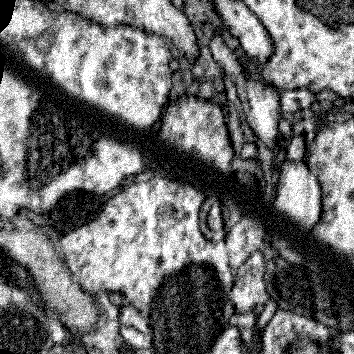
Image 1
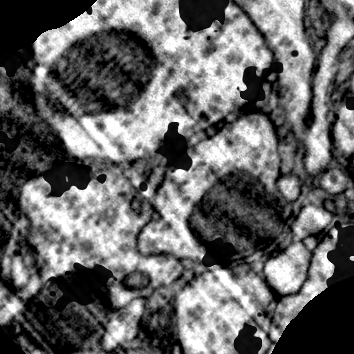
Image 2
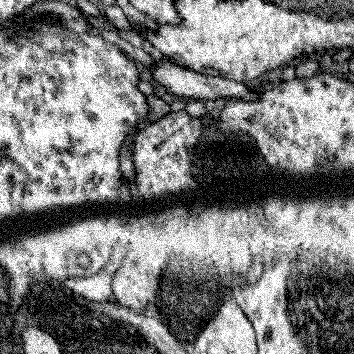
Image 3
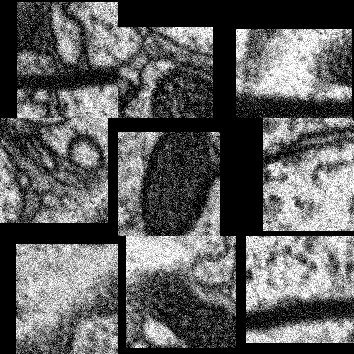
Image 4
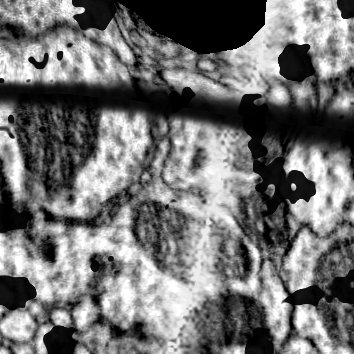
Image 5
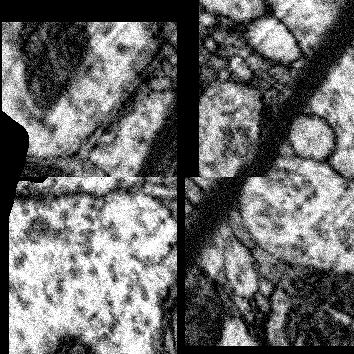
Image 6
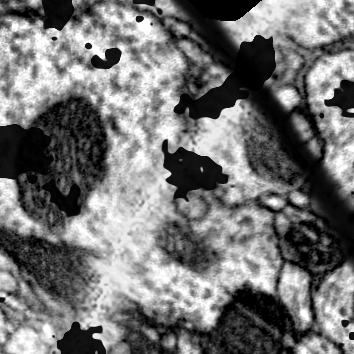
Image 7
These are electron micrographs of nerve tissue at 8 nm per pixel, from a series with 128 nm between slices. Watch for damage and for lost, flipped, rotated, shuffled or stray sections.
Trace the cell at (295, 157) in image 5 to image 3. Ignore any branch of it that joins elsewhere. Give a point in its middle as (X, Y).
(322, 210)

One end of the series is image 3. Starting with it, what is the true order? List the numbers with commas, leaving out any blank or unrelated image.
3, 4, 6, 1, 2, 7, 5

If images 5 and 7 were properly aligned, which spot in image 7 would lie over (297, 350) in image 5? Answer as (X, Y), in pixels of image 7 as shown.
(325, 352)

